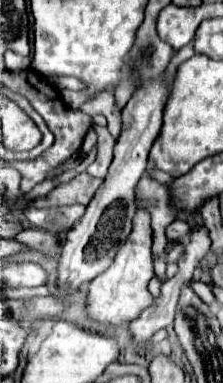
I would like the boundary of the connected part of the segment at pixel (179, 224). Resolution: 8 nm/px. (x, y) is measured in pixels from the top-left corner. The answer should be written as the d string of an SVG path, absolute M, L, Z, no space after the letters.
M174 220L168 228L166 228L166 237L169 242L176 242L176 240L184 240L190 234L190 226L182 220Z

